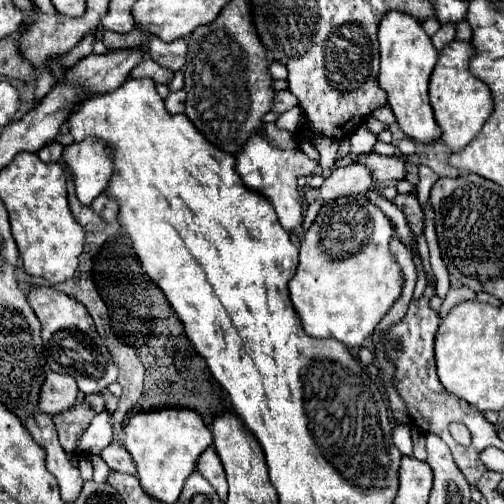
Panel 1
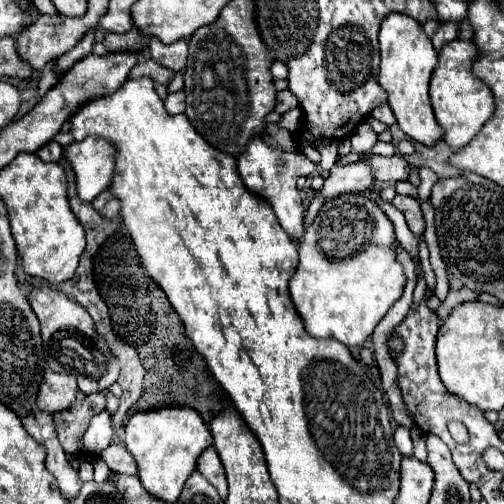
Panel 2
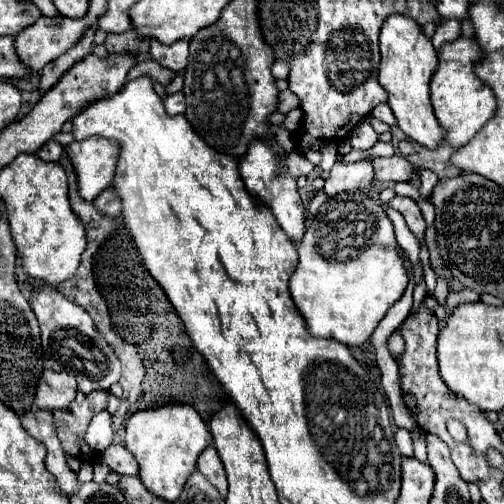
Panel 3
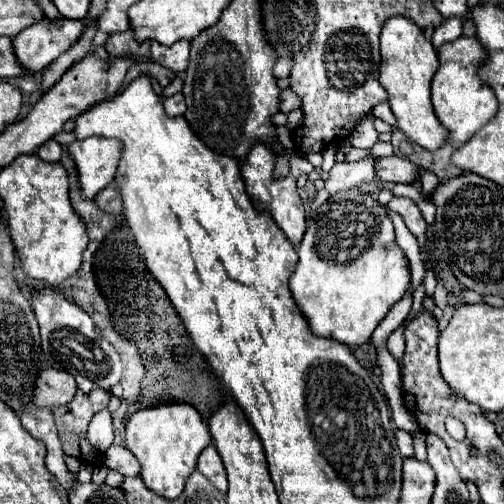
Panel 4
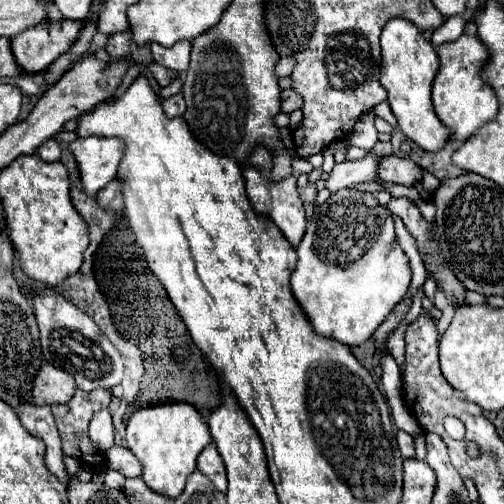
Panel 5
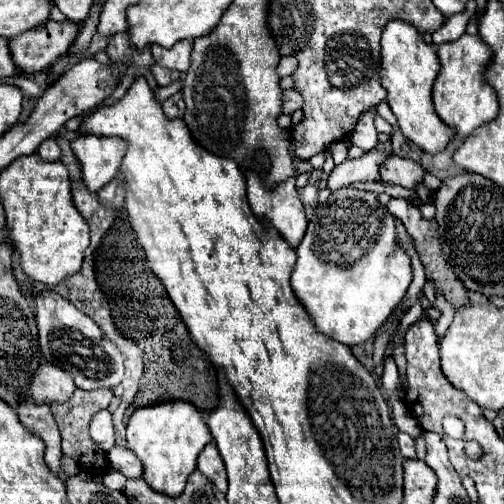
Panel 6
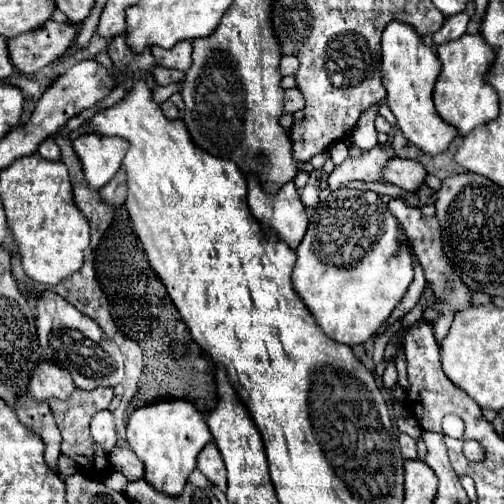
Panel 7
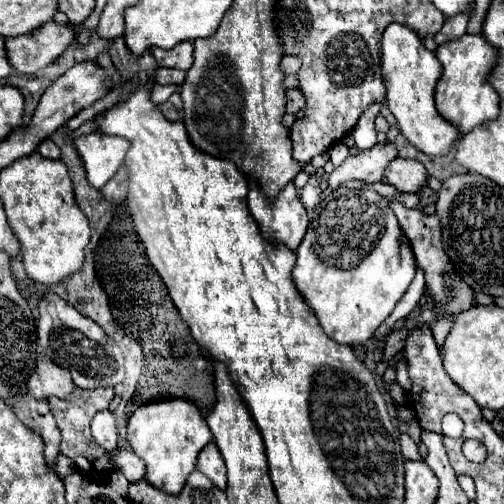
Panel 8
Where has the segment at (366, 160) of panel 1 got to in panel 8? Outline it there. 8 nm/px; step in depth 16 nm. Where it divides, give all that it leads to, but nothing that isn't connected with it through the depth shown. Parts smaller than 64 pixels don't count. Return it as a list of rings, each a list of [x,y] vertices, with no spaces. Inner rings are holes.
[[[396,158],[394,164],[386,168],[384,182],[406,194],[420,194],[420,190],[428,184],[428,174],[420,162],[410,158]]]

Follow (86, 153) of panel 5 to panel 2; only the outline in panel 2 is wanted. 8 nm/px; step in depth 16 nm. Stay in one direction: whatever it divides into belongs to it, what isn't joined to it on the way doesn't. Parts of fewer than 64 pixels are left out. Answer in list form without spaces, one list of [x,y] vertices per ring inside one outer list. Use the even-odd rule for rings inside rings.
[[[92,136],[66,146],[66,158],[76,174],[80,200],[92,202],[110,186],[116,164],[116,144]]]

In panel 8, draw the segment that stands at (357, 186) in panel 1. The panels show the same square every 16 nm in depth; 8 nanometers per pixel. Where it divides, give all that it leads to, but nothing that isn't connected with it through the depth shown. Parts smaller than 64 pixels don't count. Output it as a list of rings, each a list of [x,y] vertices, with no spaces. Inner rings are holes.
[[[376,142],[370,150],[362,150],[358,156],[348,156],[334,172],[328,176],[330,188],[338,188],[344,180],[360,182],[380,182],[386,166],[398,156],[392,142]]]

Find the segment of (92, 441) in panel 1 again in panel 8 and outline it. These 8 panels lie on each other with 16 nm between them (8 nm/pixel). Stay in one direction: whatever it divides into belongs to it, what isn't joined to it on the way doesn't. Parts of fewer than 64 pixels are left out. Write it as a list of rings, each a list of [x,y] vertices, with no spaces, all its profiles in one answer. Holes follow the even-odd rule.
[[[102,410],[92,418],[92,436],[104,450],[114,450],[118,446],[118,424],[110,410]]]

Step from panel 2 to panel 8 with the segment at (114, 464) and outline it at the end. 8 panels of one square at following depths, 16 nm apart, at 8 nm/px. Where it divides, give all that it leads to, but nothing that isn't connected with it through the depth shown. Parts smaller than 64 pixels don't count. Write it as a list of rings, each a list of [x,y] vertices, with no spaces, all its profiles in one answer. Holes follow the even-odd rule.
[[[116,448],[116,470],[122,472],[130,484],[140,482],[146,476],[144,460],[126,448]]]

